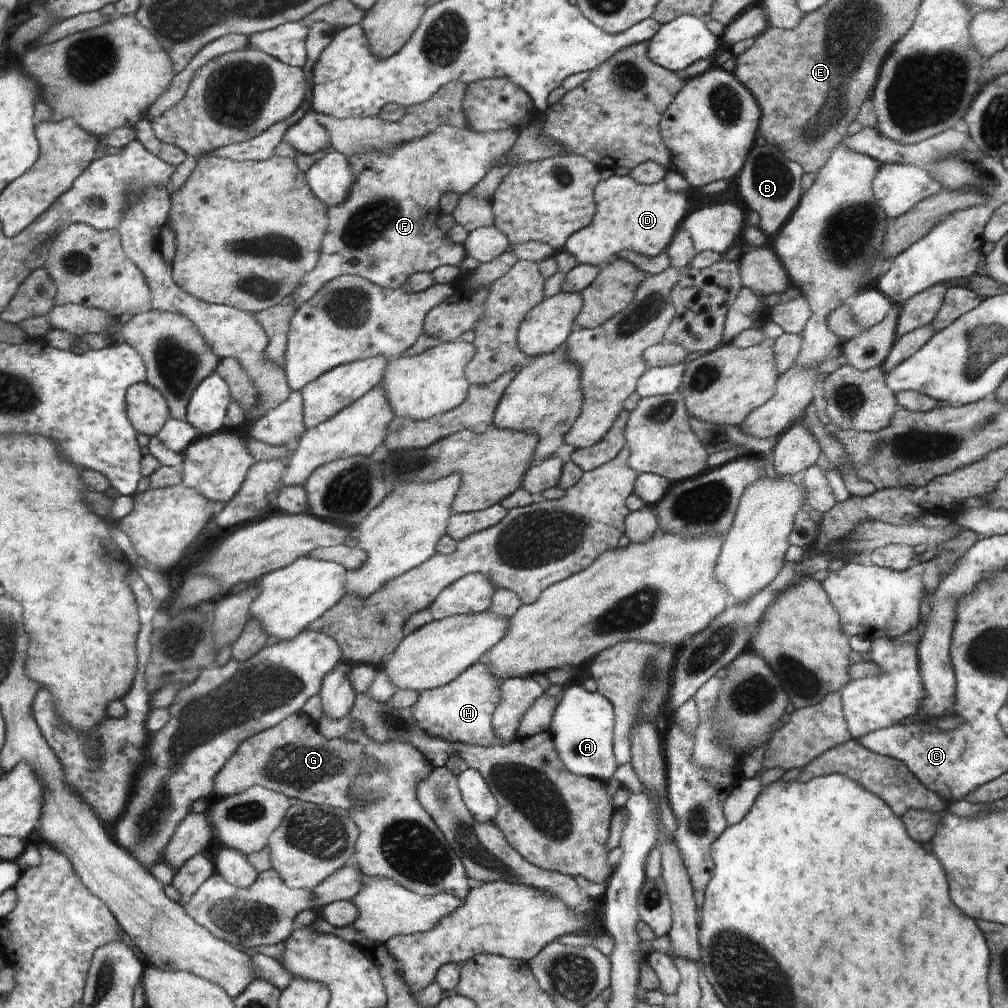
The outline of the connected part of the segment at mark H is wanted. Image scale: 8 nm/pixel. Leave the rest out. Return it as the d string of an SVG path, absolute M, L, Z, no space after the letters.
M478 662L451 683L420 692L416 704L410 708L412 716L429 735L481 747L499 744L492 717L501 701L501 682L484 663Z

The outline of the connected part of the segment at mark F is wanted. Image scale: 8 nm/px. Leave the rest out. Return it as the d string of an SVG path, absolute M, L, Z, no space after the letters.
M442 125L429 135L404 141L391 150L372 149L348 155L347 161L355 176L350 196L343 203L328 209L329 230L321 245L319 264L303 277L291 300L298 301L300 306L332 280L344 275L356 275L380 287L397 289L402 288L404 282L416 273L430 273L442 266L458 267L468 256L467 250L463 243L453 243L447 237L448 230L441 229L437 224L440 196L446 190L453 190L452 180L474 180L474 184L480 182L491 168L509 154L518 140L519 133L512 129L477 133L467 128Z

